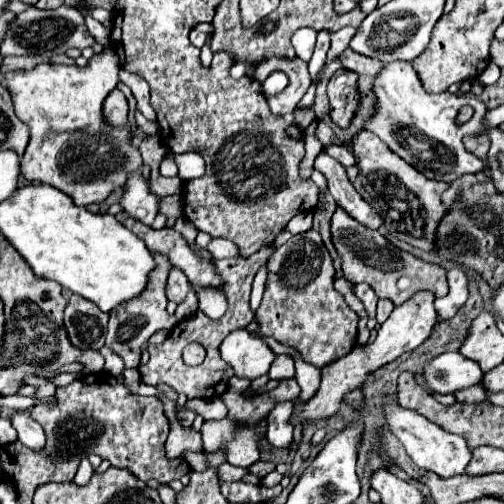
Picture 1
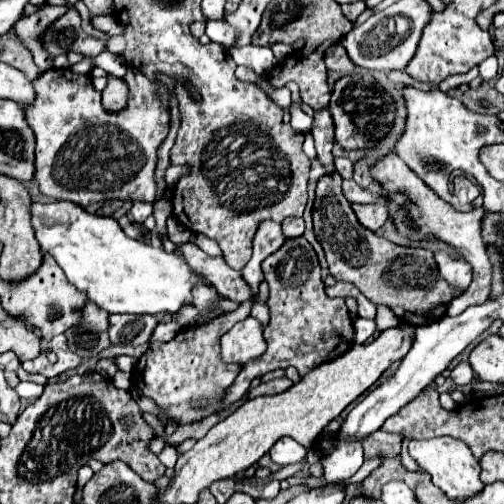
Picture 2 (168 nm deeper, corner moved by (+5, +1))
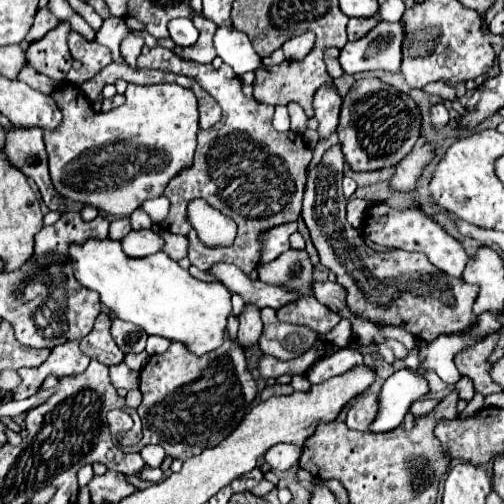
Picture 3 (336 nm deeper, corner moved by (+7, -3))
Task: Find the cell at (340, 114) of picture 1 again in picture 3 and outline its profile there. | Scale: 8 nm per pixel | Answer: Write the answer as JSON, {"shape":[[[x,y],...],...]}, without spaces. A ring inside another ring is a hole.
{"shape":[[[366,77],[350,87],[348,95],[342,99],[338,139],[346,163],[354,171],[372,171],[388,165],[396,165],[404,159],[412,145],[420,137],[420,113],[416,103],[396,91],[392,85],[382,83],[376,77]]]}

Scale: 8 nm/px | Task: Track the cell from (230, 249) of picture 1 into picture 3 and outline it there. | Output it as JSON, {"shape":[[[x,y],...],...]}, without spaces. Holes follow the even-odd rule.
{"shape":[[[162,231],[160,233],[162,237],[164,237],[164,241],[166,241],[166,245],[164,245],[164,251],[174,259],[174,261],[178,261],[178,259],[182,259],[182,257],[186,257],[188,253],[188,239],[184,237],[184,235],[174,235],[174,233],[168,233],[168,231]]]}

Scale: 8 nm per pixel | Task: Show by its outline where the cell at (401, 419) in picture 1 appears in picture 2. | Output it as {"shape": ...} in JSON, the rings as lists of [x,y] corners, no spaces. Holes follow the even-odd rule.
{"shape":[[[434,437],[422,441],[410,441],[410,455],[420,465],[422,471],[432,475],[432,481],[448,495],[448,499],[456,503],[464,503],[470,497],[482,493],[484,483],[480,481],[480,463],[474,459],[472,451],[466,443],[452,437]]]}

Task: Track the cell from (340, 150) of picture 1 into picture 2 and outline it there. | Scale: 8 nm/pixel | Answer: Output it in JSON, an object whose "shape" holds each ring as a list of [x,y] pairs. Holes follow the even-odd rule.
{"shape":[[[336,157],[334,159],[334,165],[338,169],[338,173],[342,175],[342,179],[350,179],[352,177],[352,171],[354,171],[354,165],[350,159],[344,159],[344,157]]]}

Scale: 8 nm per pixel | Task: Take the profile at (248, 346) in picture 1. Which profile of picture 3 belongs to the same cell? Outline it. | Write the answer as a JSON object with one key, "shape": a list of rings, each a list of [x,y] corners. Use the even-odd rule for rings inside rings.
{"shape":[[[246,305],[246,311],[240,313],[240,329],[238,329],[238,343],[244,349],[252,349],[258,345],[260,337],[262,337],[262,319],[260,319],[260,311],[254,305]]]}

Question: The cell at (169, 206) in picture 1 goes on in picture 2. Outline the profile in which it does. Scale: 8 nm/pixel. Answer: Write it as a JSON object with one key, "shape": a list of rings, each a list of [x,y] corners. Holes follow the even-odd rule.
{"shape":[[[132,62],[127,64],[124,80],[128,86],[128,103],[120,113],[110,113],[102,107],[100,93],[94,89],[88,75],[76,75],[70,69],[53,68],[34,81],[36,101],[34,105],[26,107],[26,119],[36,133],[36,181],[44,195],[72,201],[80,207],[110,199],[155,201],[158,185],[154,171],[158,163],[158,147],[164,143],[170,131],[170,111],[158,95],[158,85],[146,79]]]}

